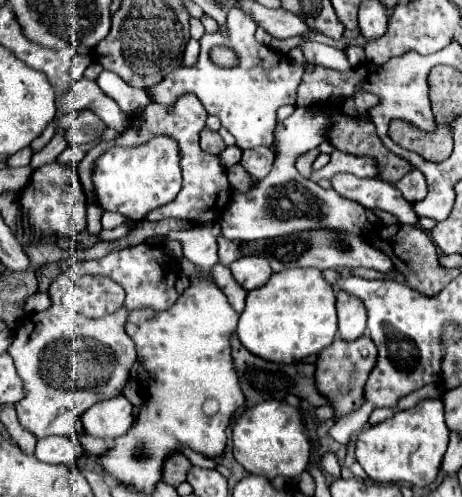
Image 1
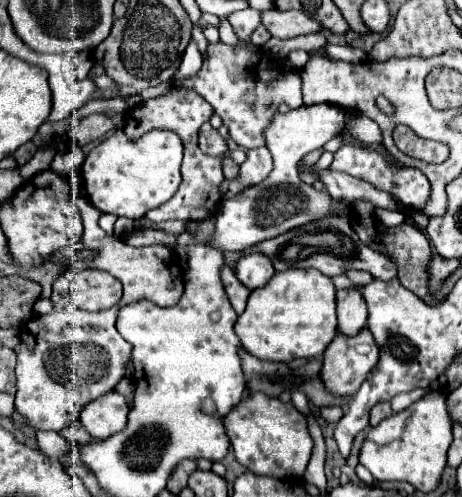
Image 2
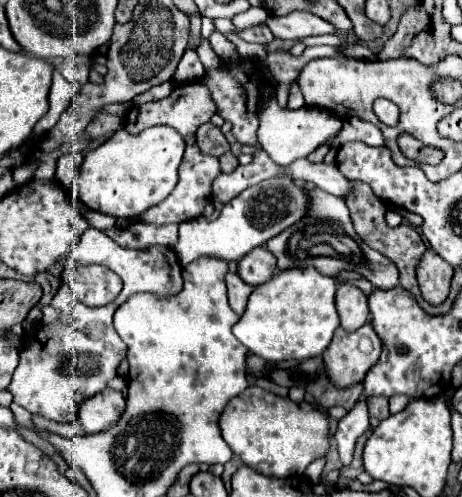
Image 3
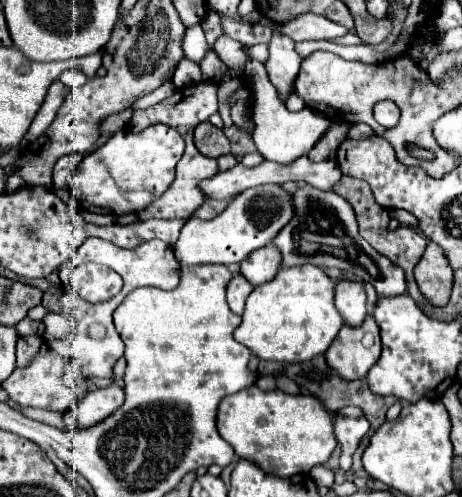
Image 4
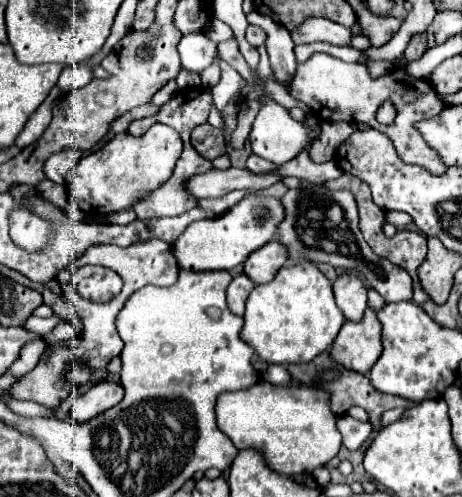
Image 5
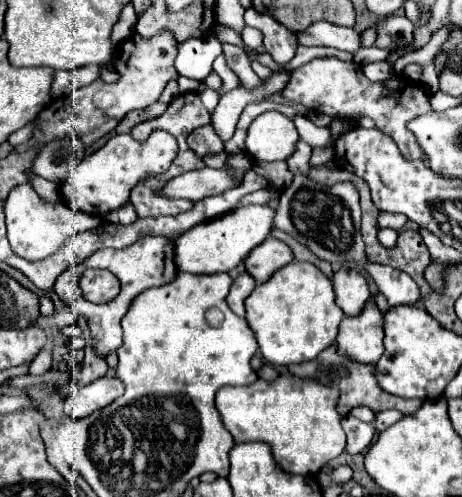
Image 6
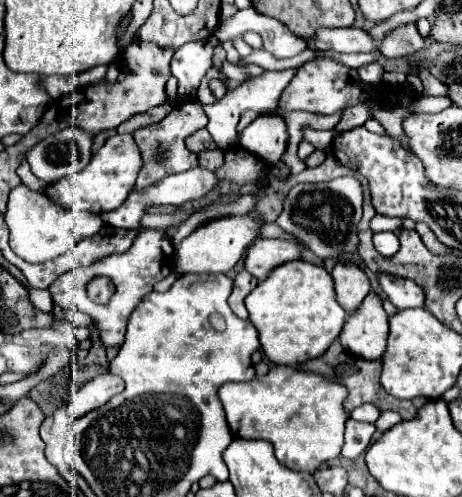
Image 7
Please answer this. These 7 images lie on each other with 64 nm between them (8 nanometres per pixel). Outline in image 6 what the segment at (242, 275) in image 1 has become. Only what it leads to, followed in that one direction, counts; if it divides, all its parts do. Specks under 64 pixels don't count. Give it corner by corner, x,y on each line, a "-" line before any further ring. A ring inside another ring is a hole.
268,236
268,240
264,240
264,244
260,244
260,248
254,248
248,254
248,260
244,260
246,264
246,272
258,282
268,282
272,278
272,274
276,270
280,270
282,266
286,266
288,262
292,262
292,250
288,248
288,244
284,244
278,238

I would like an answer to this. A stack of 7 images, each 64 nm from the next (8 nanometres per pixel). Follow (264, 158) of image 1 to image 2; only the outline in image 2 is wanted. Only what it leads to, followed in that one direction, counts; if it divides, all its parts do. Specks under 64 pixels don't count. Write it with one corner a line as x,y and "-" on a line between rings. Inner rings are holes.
266,146
248,150
246,162
240,166
240,174
236,180
224,182
224,198
238,194
240,190
260,184
272,172
272,156

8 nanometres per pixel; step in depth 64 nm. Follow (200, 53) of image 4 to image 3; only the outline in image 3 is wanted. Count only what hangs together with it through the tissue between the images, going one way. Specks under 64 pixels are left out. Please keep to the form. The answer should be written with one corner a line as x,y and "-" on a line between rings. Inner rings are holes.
194,12
190,16
190,46
192,48
196,48
200,42
200,20
202,20
202,16
198,12

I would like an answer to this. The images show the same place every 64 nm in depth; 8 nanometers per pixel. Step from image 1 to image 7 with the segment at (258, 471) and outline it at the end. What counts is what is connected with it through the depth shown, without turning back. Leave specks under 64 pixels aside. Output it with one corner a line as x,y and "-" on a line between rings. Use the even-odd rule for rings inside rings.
272,366
266,376
256,376
252,382
236,384
228,382
218,390
218,398
226,412
226,422
234,436
244,440
268,440
274,446
274,454
280,464
296,472
314,474
320,464
340,456
344,446
344,422
348,414
342,408
346,388
342,384
324,380
312,372
302,372
292,366

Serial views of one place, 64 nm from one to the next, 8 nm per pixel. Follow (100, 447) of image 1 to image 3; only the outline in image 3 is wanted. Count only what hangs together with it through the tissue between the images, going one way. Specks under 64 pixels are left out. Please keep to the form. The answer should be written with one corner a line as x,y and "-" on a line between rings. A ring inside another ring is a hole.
32,416
32,420
34,420
36,426
44,426
46,430
50,430
54,434
60,434
60,436
66,436
66,438
84,436
84,430
82,430
82,426
80,426
78,420
76,422
70,422
70,424
52,424
52,422
48,422
44,418
38,418
38,416

